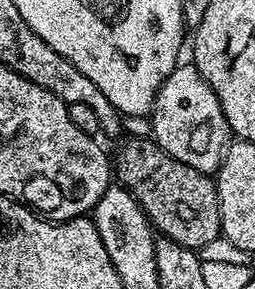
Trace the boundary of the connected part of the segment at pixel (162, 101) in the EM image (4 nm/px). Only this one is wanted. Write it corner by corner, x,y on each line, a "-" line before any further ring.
180,64
161,84
149,115
150,133
171,157
203,174
214,175
223,162
223,154
233,141
225,112
201,72
193,64

